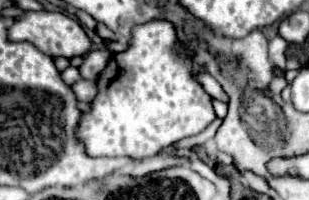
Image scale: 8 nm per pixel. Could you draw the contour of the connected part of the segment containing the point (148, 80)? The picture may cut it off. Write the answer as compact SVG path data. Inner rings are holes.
M153 21L133 29L133 43L125 53L111 57L97 81L99 93L91 111L81 117L77 135L89 155L151 157L183 137L205 131L217 119L211 97L199 83L191 81L189 59L175 53L177 45L171 23Z

